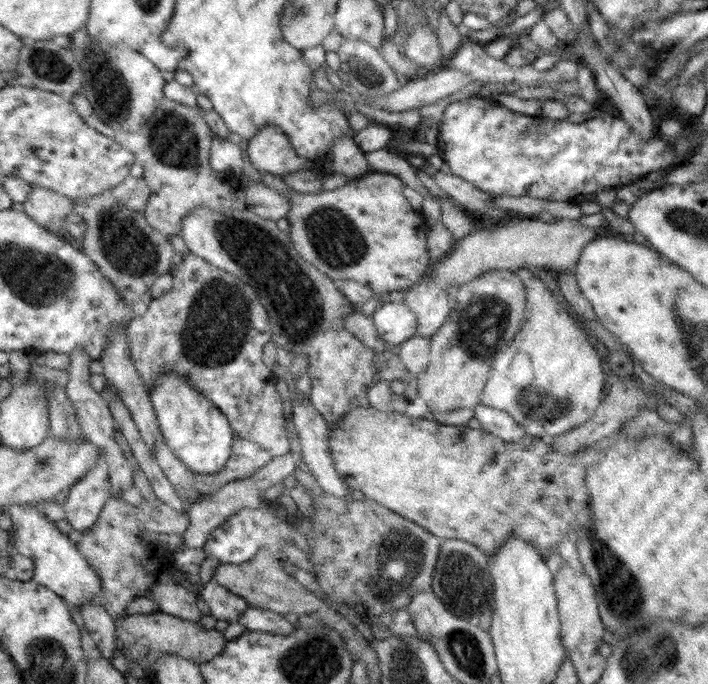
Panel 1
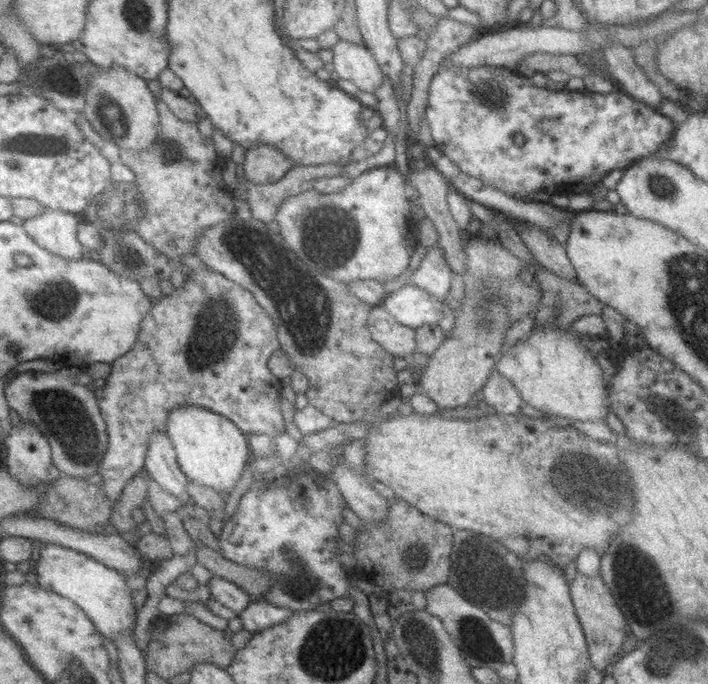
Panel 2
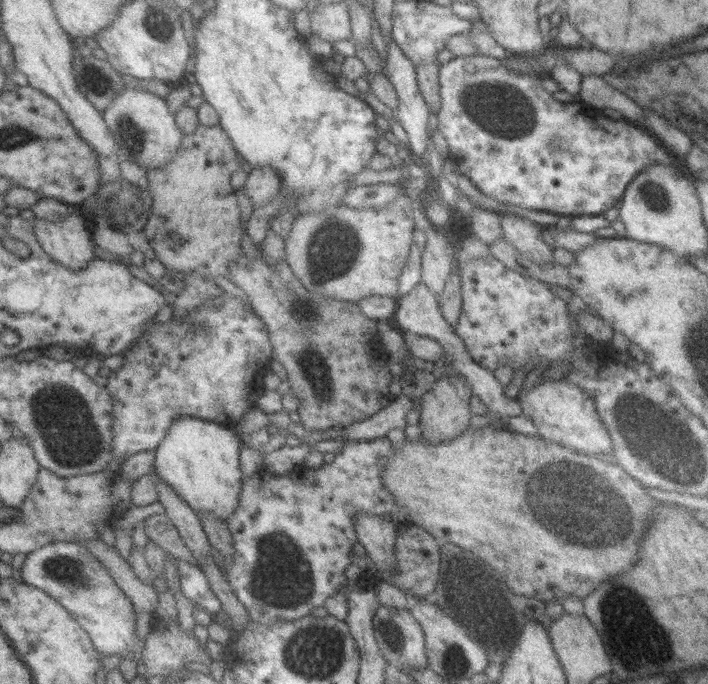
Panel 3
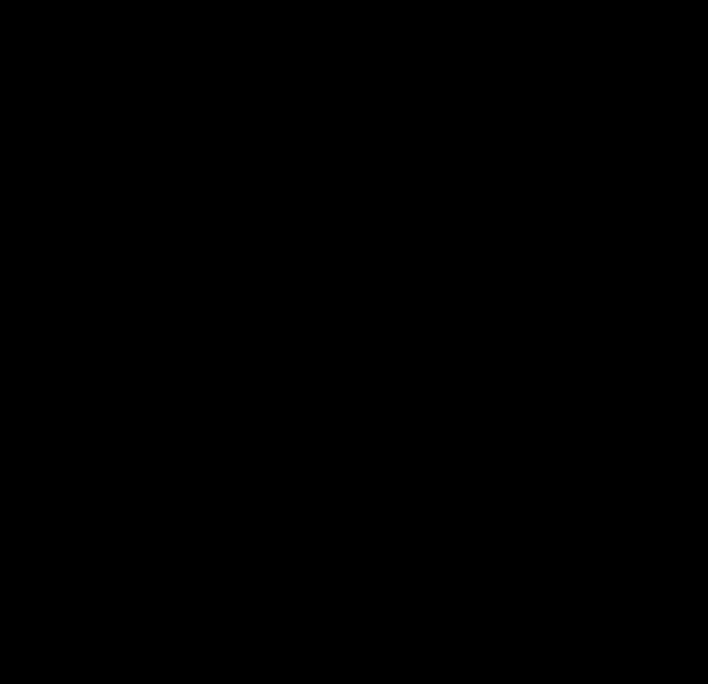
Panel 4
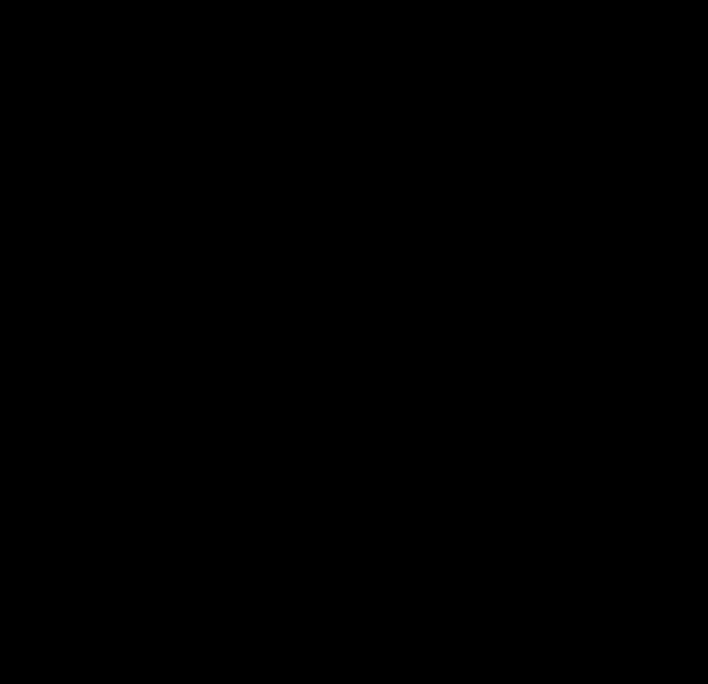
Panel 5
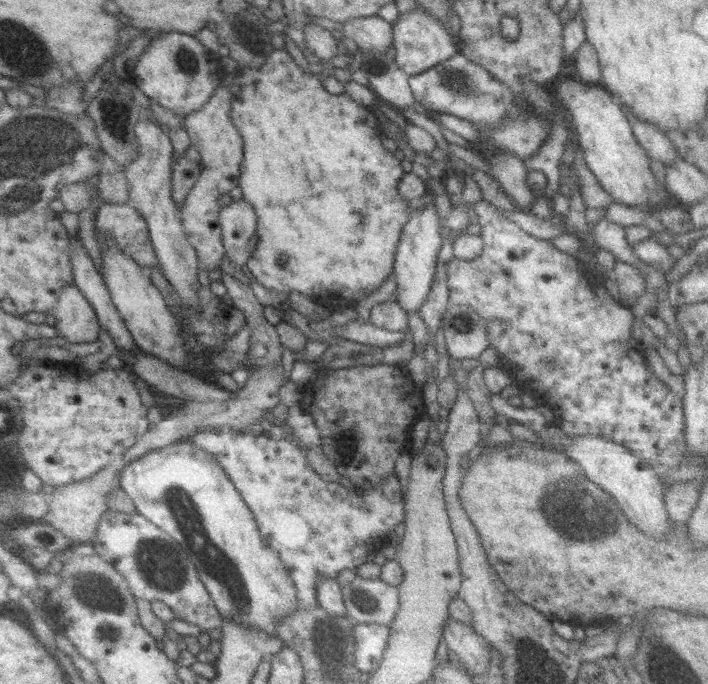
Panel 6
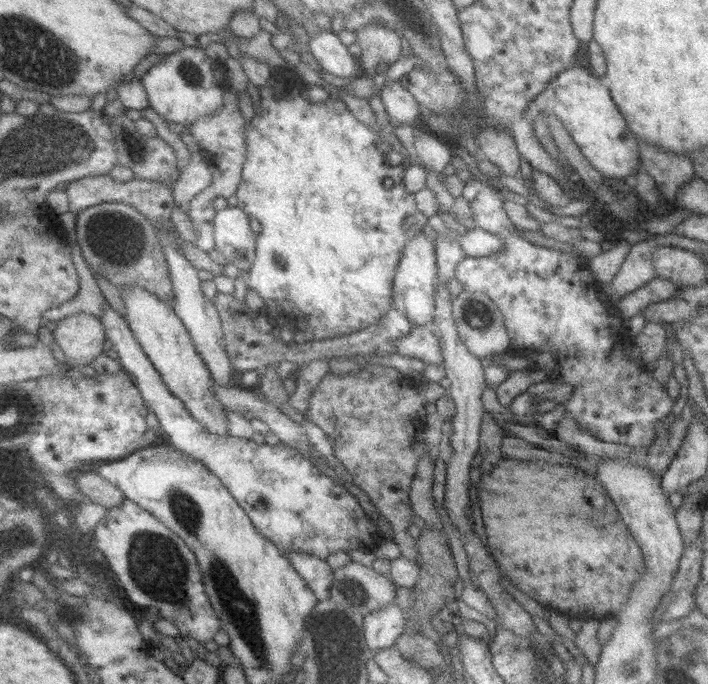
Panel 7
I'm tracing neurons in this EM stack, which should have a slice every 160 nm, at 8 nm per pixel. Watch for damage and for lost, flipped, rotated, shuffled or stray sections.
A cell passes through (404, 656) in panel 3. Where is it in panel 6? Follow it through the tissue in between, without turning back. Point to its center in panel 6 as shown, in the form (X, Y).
(366, 601)

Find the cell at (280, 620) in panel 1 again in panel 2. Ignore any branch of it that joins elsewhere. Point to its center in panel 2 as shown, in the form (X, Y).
(260, 615)

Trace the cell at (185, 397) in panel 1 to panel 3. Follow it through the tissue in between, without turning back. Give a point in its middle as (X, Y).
(199, 460)

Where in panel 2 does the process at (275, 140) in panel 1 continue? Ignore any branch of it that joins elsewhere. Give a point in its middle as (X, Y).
(264, 164)

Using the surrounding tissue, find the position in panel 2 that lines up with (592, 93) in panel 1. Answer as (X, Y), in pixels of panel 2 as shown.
(581, 72)

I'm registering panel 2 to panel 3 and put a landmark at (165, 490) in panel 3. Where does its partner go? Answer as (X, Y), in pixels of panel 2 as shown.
(176, 491)

